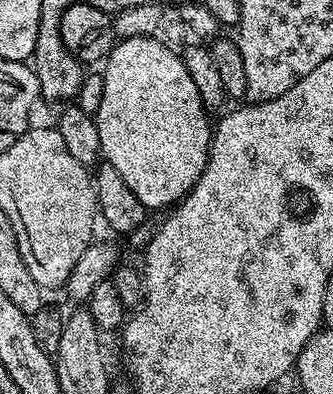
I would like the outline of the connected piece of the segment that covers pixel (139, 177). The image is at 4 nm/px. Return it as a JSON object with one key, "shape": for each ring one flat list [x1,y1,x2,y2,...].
{"shape":[[154,36,118,40,104,61,102,77,104,78,104,98,100,98,100,110,96,119,100,130,100,146,105,163,116,166,118,173,124,177,124,182,128,182,132,194,136,194,136,198,140,198,140,202,147,210,166,207,169,209,171,206,177,205,186,193,193,190,194,183,201,178,202,172,206,168,206,161,210,159,210,138,212,135,212,120,210,124,209,118,206,117,208,109,202,103,200,94,196,90,196,82,192,82,192,74,188,74,181,55,177,51,173,52,168,45,161,44,158,38]]}

